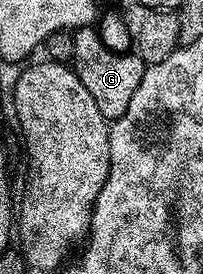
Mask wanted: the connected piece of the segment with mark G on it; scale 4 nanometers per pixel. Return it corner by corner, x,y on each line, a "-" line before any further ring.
94,27
73,30
76,51
72,68
77,73
80,83
88,87
88,95
92,95
96,107
100,107
100,115
104,115
107,122
112,123
117,117
124,115
124,111
128,111
128,103
132,95
136,95
136,87
140,87
140,79
144,79
147,64
134,51
113,53
102,42
102,37
96,30
97,28

